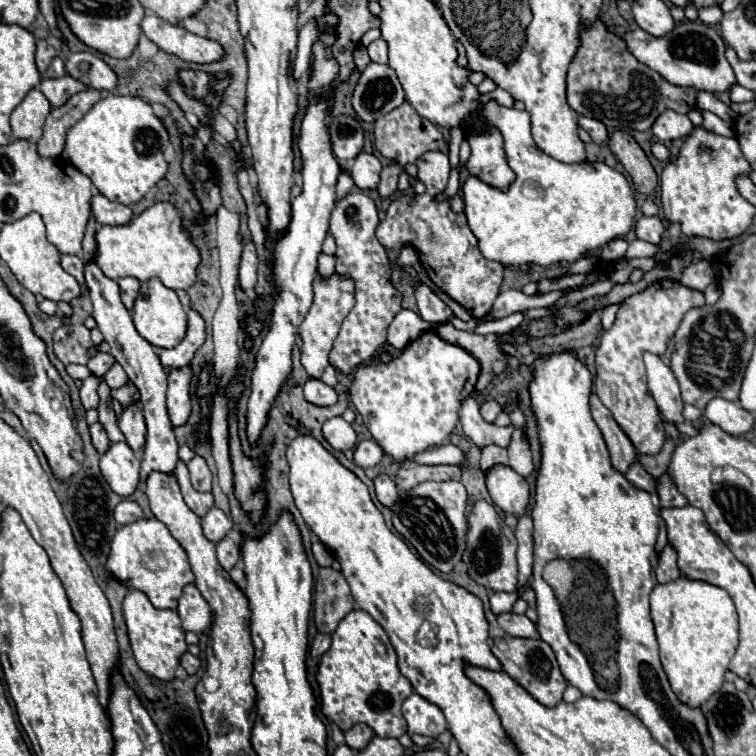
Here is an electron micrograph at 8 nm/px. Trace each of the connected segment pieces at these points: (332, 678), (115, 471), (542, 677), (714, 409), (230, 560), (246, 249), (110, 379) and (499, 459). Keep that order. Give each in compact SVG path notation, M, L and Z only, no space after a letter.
M353 610L339 622L331 638L333 644L321 656L317 672L323 714L341 730L363 722L381 738L399 738L405 734L407 724L401 714L401 704L413 692L413 686L399 672L397 654L385 630L367 612Z
M117 442L101 456L99 468L111 490L123 498L131 496L139 484L139 458L125 444Z
M507 636L507 638L497 638L493 642L493 654L501 662L501 668L511 678L515 678L535 700L539 700L545 706L555 706L561 700L563 690L567 688L567 680L563 678L549 644L545 644L543 640L535 640L535 638Z
M713 398L705 408L705 418L733 436L745 434L755 424L755 416L751 412L725 398Z
M225 536L221 542L217 542L217 560L227 572L239 564L239 558L241 558L239 546L231 538Z
M249 240L243 244L241 254L241 266L239 266L239 282L243 290L251 290L257 284L257 268L259 268L259 256L255 250L255 244Z
M115 362L103 378L105 378L105 382L109 384L109 388L119 388L119 386L123 386L123 384L127 382L127 374L125 374L125 370L121 368L119 362Z
M489 444L489 446L483 448L481 470L485 472L485 470L491 468L493 464L507 464L507 448L497 446L497 444Z

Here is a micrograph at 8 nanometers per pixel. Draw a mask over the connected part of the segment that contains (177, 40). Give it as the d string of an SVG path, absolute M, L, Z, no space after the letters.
M149 10L143 16L141 30L161 50L165 50L169 54L175 54L175 56L179 56L181 60L187 60L187 62L207 64L207 62L219 60L223 56L223 48L217 42L213 42L209 38L195 36L181 26L169 24Z

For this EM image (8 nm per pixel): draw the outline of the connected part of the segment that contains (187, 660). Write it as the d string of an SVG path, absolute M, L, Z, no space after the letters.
M185 652L185 654L181 656L181 666L187 670L187 674L195 674L195 672L199 670L201 662L199 662L199 658L197 658L197 656L193 656L193 654Z

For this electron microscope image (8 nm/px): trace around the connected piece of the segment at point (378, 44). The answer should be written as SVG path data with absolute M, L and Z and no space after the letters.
M381 38L375 40L375 42L371 42L371 44L367 46L367 52L369 52L369 56L371 56L373 62L377 62L377 64L387 64L387 44L385 44Z

